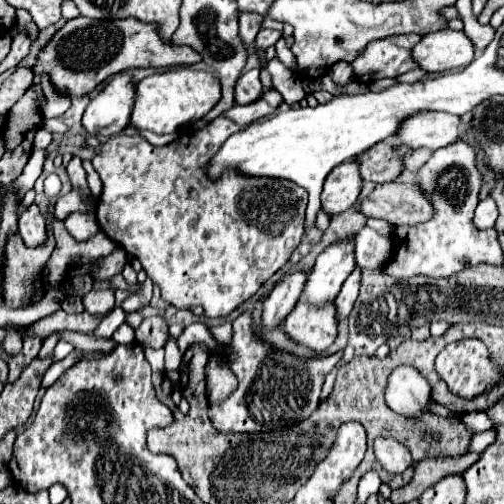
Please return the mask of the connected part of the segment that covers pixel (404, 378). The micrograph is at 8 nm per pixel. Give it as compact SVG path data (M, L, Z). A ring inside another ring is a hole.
M411 365L393 369L385 385L385 403L389 409L417 421L423 413L431 411L431 401L431 385L417 369Z

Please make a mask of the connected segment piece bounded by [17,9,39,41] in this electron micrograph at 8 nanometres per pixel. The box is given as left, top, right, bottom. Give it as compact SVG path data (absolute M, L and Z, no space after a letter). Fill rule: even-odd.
M17 9L17 25L19 25L19 31L25 31L29 35L31 41L35 41L39 35L37 25L33 23L31 15L23 9Z

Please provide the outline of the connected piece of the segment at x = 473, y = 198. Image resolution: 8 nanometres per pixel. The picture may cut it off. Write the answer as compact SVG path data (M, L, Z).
M463 141L437 149L431 159L417 169L415 177L421 191L433 205L433 217L415 227L395 227L393 259L383 267L383 273L397 281L405 281L415 275L445 279L469 265L501 265L503 251L499 249L497 231L481 231L473 225L473 211L479 203L481 191L481 171L475 163L475 149Z

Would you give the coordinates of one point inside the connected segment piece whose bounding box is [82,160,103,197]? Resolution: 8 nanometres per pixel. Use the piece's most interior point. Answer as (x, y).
(93, 178)

